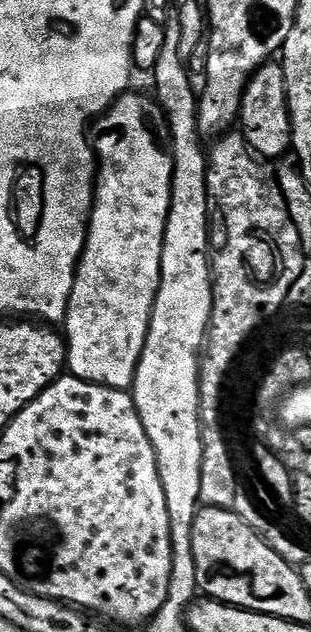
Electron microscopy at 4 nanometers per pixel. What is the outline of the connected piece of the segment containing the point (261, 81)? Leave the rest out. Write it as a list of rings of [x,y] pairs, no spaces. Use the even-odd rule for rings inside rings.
[[[269,61],[261,65],[248,82],[240,106],[239,126],[244,140],[257,156],[268,161],[276,161],[293,150],[292,118],[288,112],[288,94],[284,69],[279,62]]]

